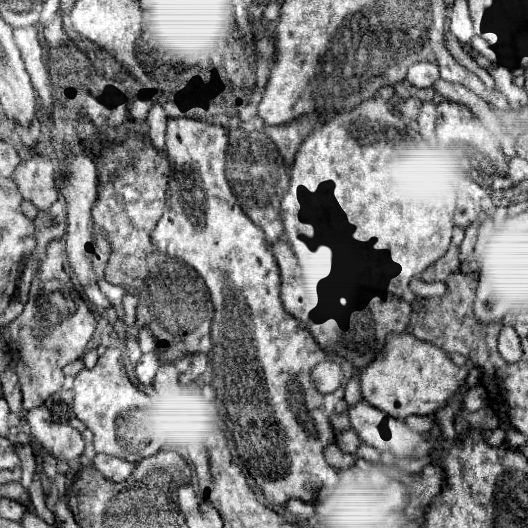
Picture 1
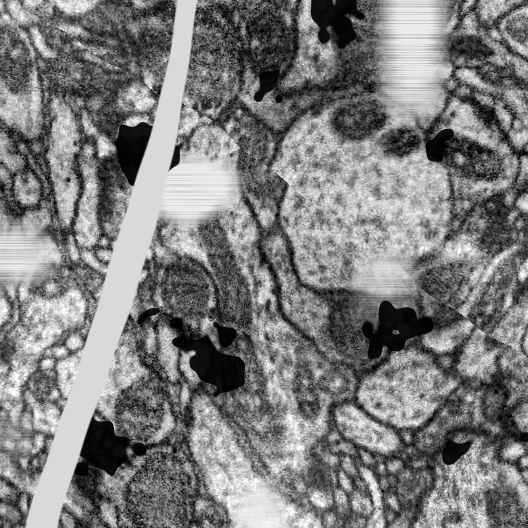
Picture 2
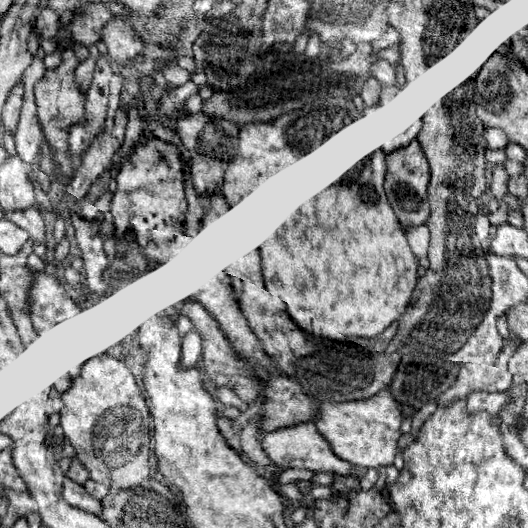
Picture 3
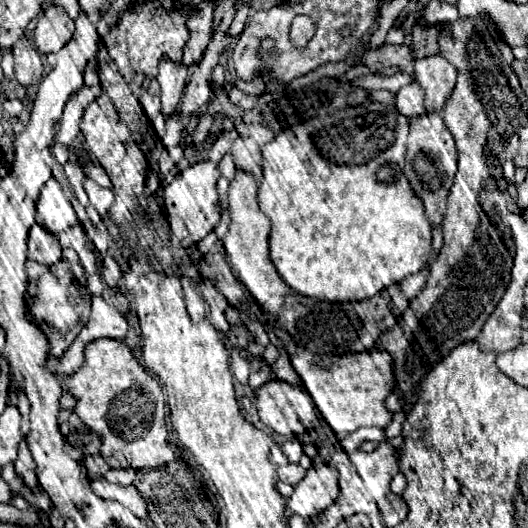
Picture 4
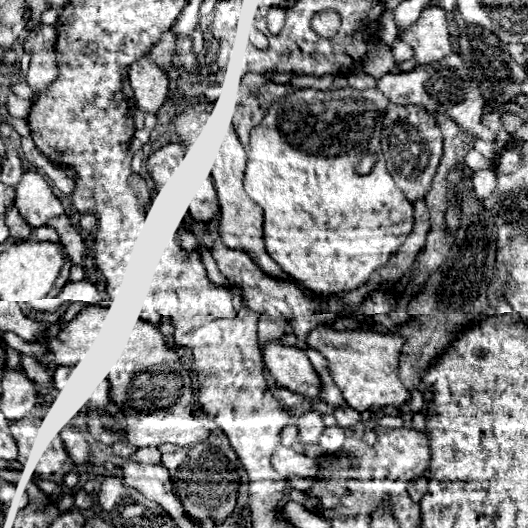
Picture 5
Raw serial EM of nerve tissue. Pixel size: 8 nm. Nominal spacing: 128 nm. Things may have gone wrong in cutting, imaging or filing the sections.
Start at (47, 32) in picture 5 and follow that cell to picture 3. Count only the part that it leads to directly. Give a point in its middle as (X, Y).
(11, 116)

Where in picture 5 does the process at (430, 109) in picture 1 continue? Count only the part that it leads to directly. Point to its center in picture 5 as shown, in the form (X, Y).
(429, 36)

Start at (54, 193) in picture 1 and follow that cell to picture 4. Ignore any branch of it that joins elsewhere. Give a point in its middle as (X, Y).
(44, 248)

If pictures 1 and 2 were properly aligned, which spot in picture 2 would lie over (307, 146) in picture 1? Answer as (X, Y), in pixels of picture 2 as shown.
(297, 139)

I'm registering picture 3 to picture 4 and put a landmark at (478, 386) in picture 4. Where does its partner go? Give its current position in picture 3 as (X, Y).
(461, 424)

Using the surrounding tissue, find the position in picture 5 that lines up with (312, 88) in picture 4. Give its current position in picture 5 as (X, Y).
(290, 75)

